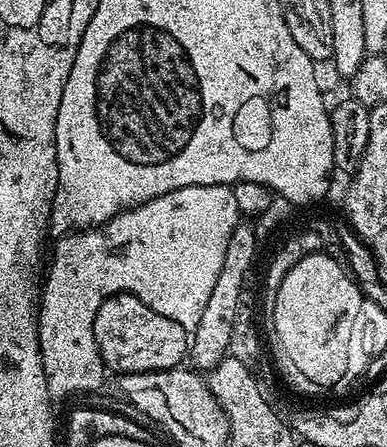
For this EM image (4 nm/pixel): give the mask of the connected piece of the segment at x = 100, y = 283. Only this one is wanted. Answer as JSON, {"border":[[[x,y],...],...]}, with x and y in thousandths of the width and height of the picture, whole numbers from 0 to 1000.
{"border":[[[491,416],[488,421],[457,421],[426,438],[406,438],[362,461],[341,461],[336,470],[320,470],[300,488],[284,488],[264,506],[214,510],[202,519],[183,519],[176,532],[163,532],[142,550],[142,570],[132,577],[132,597],[121,604],[121,633],[106,640],[106,673],[96,685],[96,727],[101,734],[101,785],[111,799],[111,830],[121,843],[121,877],[134,893],[152,895],[171,881],[214,881],[222,872],[256,872],[266,864],[266,837],[271,821],[266,799],[256,792],[251,761],[240,752],[240,716],[251,716],[251,689],[274,667],[297,658],[341,658],[364,669],[395,698],[416,698],[416,707],[437,707],[468,734],[486,743],[501,743],[519,705],[530,700],[530,680],[550,653],[550,635],[561,635],[561,617],[571,609],[571,591],[581,591],[581,555],[592,555],[592,532],[602,528],[607,508],[620,503],[623,481],[612,465],[607,427],[597,416]]]}

